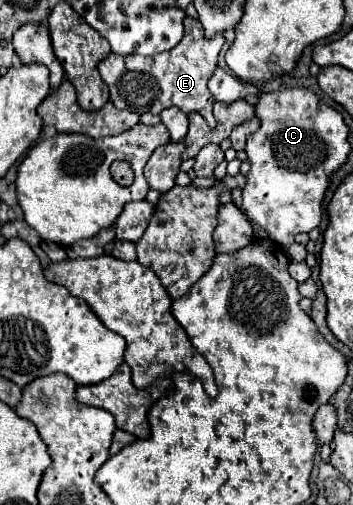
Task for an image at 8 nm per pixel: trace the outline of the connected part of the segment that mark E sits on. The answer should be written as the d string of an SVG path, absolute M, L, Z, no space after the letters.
M185 17L183 39L169 53L161 53L161 55L153 57L153 71L151 69L145 73L129 71L125 67L123 55L109 53L99 63L99 73L111 91L111 101L119 109L131 109L139 115L151 111L157 115L163 109L175 105L183 113L191 113L191 111L201 113L205 117L205 121L209 123L209 127L215 127L217 125L217 119L213 117L215 99L211 97L211 93L207 89L207 81L211 79L213 71L217 69L217 57L219 57L223 43L225 43L223 35L215 35L213 39L207 39L203 35L203 27L197 19Z

